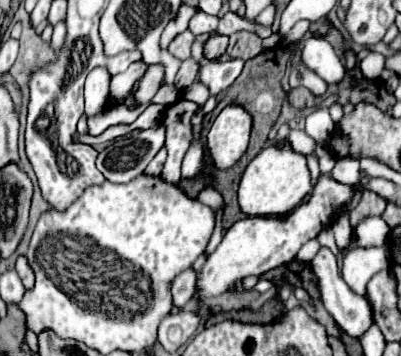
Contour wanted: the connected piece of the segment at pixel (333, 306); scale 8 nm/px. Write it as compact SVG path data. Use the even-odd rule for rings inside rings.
M320 247L320 251L316 253L316 257L310 261L312 265L312 271L316 273L318 277L318 289L320 289L320 295L322 295L322 303L326 307L326 311L334 317L336 325L346 331L348 335L352 337L360 337L370 325L372 325L372 309L370 309L370 303L356 295L346 283L344 279L340 277L340 269L338 269L338 261L334 257L334 253L328 249L328 247Z

